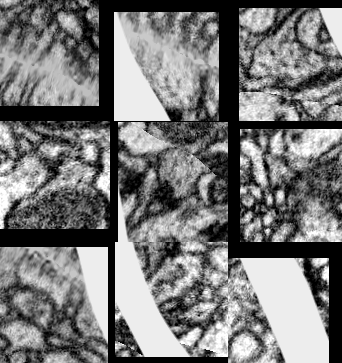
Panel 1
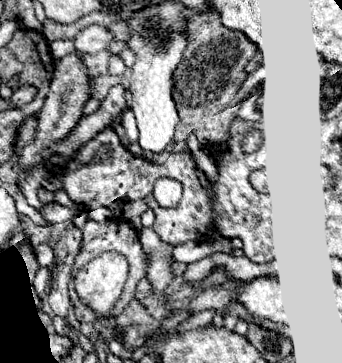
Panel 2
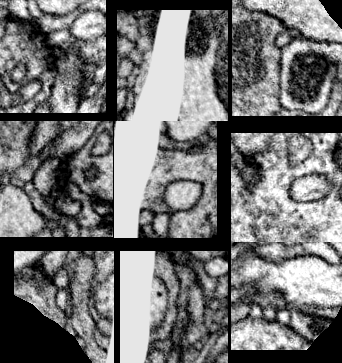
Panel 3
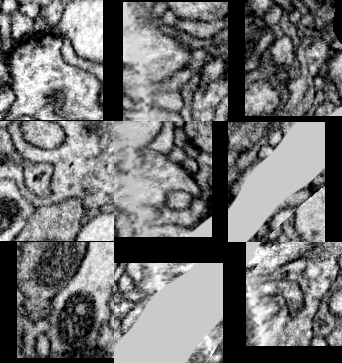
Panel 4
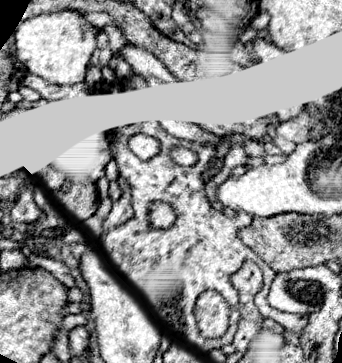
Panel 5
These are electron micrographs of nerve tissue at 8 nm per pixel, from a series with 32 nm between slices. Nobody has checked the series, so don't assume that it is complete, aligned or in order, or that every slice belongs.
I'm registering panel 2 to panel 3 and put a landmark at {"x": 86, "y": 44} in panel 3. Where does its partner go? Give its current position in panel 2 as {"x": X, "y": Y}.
{"x": 86, "y": 58}

